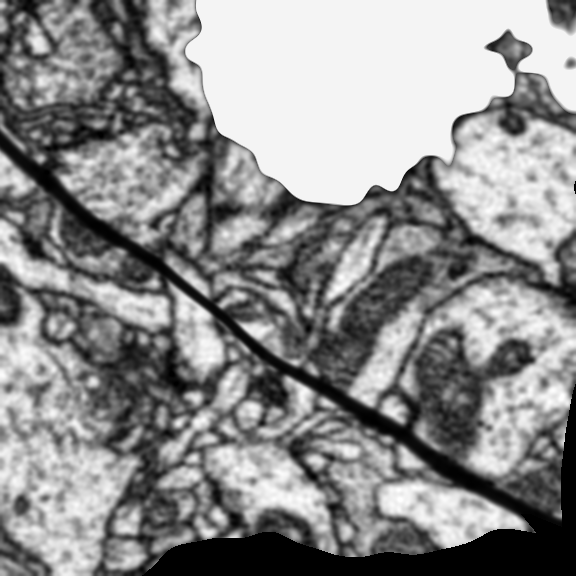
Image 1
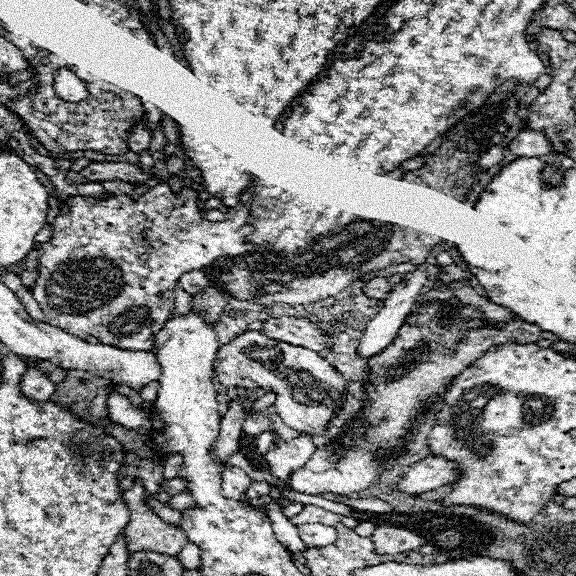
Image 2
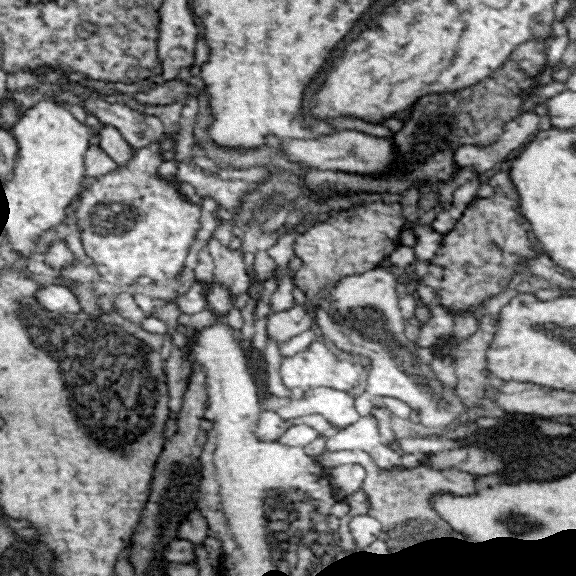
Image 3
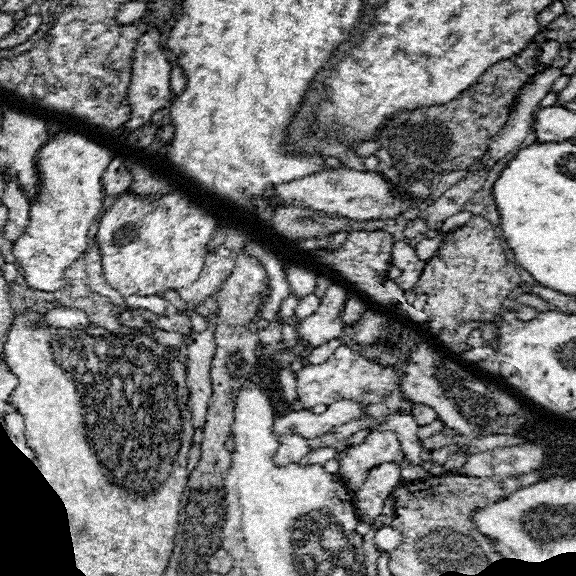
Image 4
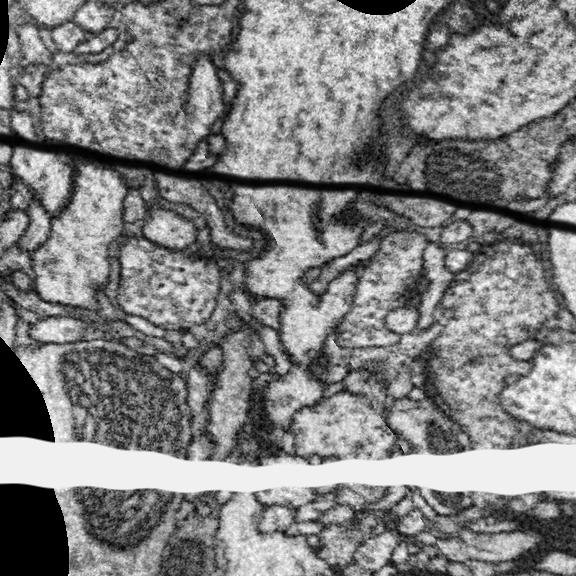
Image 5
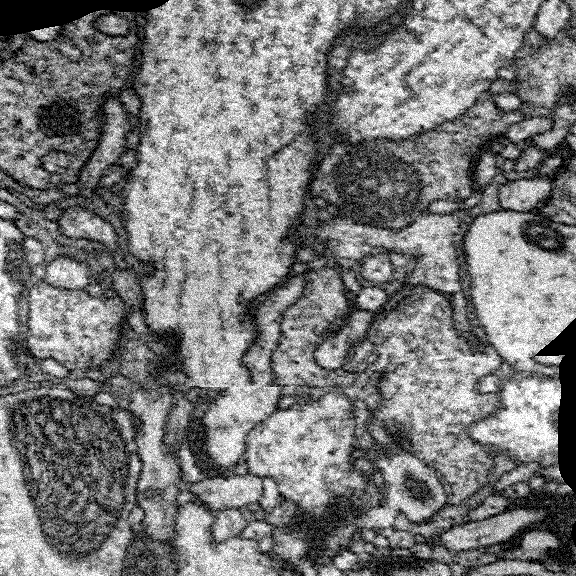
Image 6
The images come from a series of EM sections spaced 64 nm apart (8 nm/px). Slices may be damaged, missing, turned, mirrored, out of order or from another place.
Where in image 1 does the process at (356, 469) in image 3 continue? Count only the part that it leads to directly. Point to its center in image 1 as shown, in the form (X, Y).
(344, 452)

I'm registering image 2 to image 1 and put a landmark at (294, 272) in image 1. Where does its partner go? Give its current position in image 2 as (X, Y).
(321, 332)

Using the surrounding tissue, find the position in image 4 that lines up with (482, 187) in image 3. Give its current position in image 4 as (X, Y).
(460, 211)

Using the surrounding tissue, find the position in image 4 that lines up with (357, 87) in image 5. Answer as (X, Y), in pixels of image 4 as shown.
(303, 61)

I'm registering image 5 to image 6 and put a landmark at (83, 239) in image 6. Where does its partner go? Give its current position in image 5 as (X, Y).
(184, 207)

